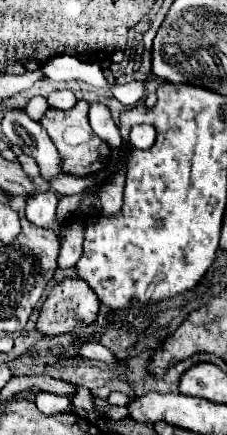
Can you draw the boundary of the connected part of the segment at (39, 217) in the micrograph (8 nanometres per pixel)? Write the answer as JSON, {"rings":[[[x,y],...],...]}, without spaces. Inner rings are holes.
{"rings":[[[53,191],[45,193],[35,193],[31,199],[27,199],[27,219],[43,229],[55,229],[61,233],[61,225],[55,223],[55,207],[57,207],[57,197]]]}

